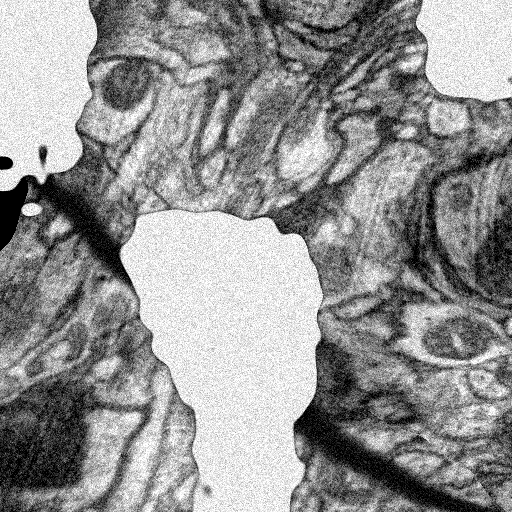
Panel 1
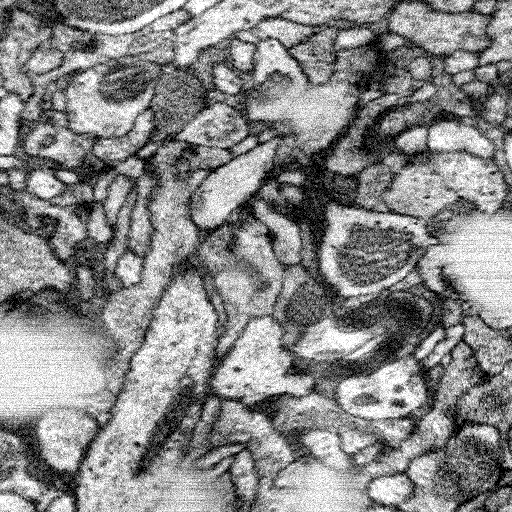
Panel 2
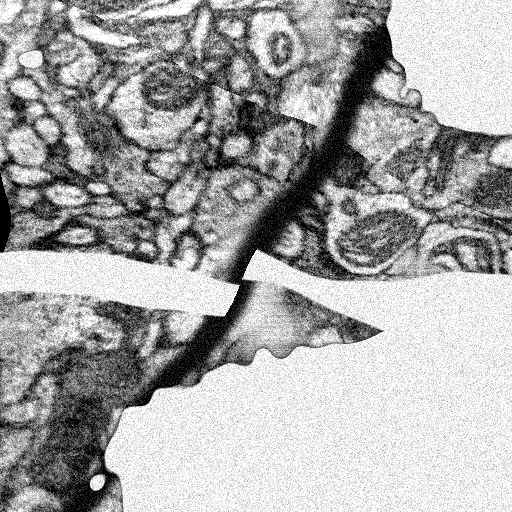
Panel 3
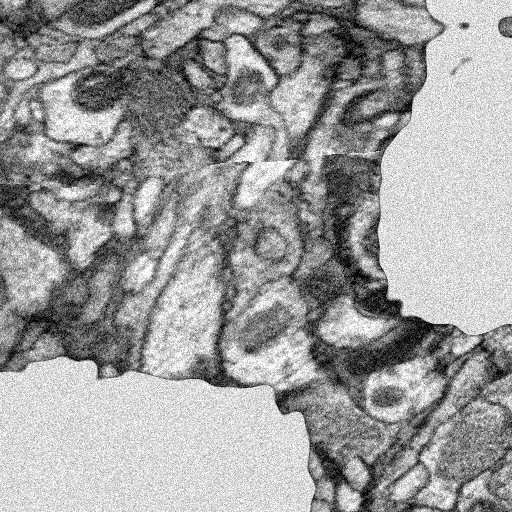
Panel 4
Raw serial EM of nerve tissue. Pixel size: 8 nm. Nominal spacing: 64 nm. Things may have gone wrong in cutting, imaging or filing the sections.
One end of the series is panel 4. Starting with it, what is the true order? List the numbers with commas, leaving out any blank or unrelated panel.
4, 2, 3, 1

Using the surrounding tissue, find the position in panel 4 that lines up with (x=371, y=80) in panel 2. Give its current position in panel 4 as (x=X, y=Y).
(x=340, y=71)

